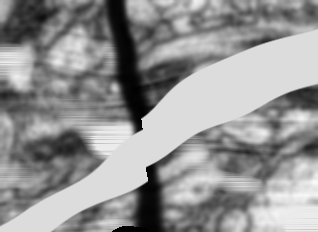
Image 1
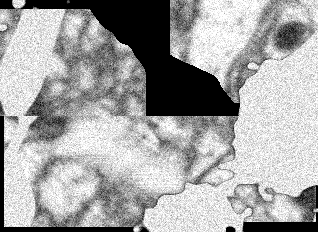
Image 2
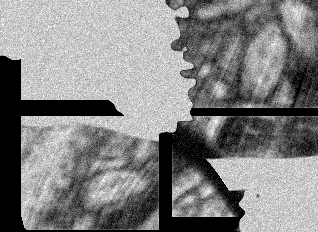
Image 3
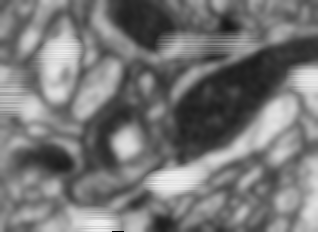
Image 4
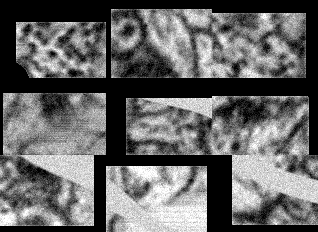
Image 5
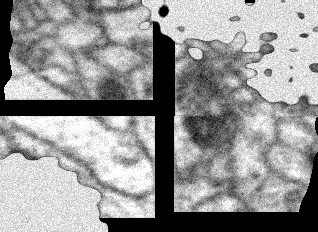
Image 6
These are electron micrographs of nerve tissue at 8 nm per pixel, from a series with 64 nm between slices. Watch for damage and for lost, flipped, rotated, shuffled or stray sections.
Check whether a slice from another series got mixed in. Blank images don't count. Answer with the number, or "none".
5

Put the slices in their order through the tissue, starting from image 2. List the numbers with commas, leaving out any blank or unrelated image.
2, 6, 1, 3, 4

